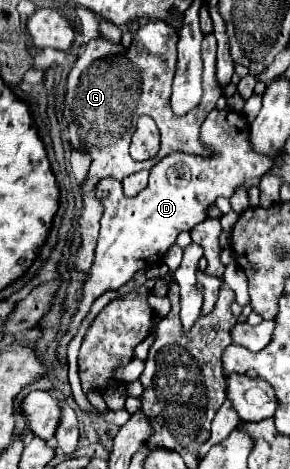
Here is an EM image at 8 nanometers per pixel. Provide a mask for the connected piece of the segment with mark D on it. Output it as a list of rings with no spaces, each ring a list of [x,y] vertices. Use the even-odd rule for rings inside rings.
[[[229,108],[221,110],[219,126],[217,126],[219,130],[215,130],[215,134],[219,134],[219,140],[213,142],[213,144],[219,142],[219,148],[215,148],[213,156],[171,154],[163,158],[151,170],[149,186],[137,196],[133,198],[125,196],[121,182],[115,178],[105,178],[97,182],[95,198],[103,206],[101,230],[99,230],[99,240],[95,248],[93,266],[89,268],[87,278],[83,282],[83,292],[81,292],[77,312],[69,322],[67,334],[59,340],[59,346],[57,346],[57,360],[61,366],[67,364],[69,342],[75,338],[81,322],[85,320],[93,302],[101,294],[105,294],[107,290],[119,290],[123,284],[127,284],[133,278],[133,274],[139,268],[161,260],[163,254],[169,250],[169,246],[175,242],[179,232],[191,230],[193,226],[205,220],[205,210],[217,200],[217,196],[231,198],[235,188],[241,184],[245,184],[247,188],[257,186],[261,176],[273,166],[271,158],[255,154],[249,144],[239,144],[239,146],[227,144],[231,140],[237,140],[237,138],[231,138],[231,132],[237,130],[231,126],[233,124],[229,118],[231,112],[233,110]]]

